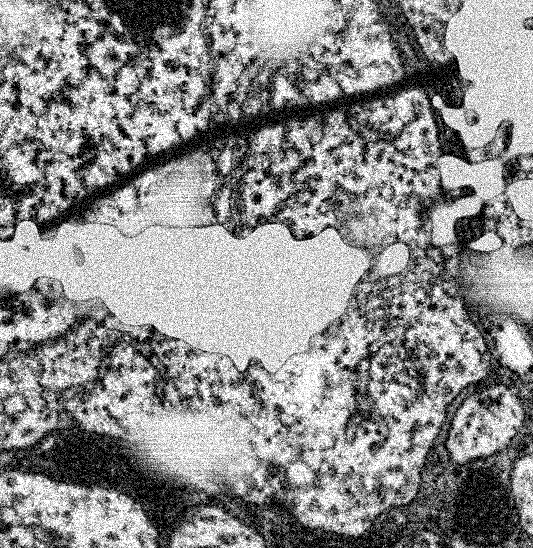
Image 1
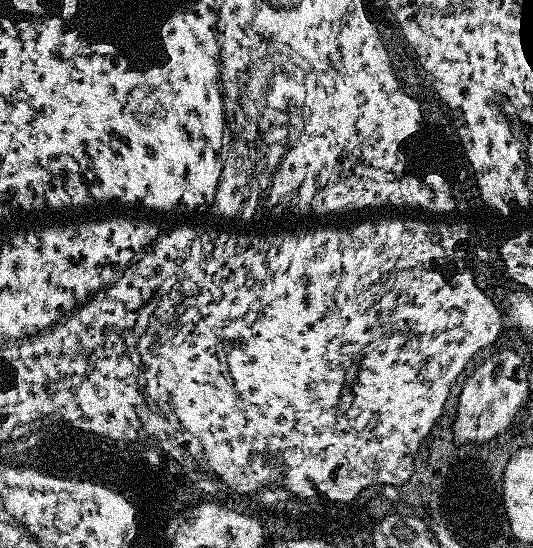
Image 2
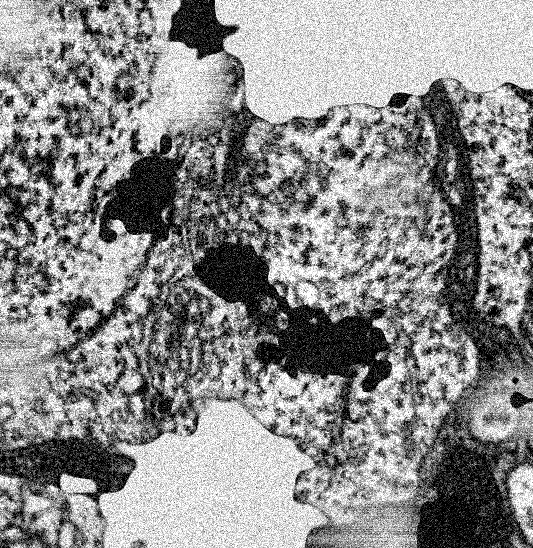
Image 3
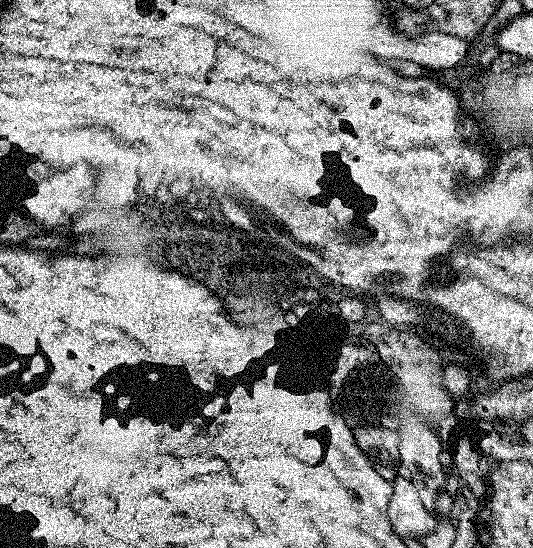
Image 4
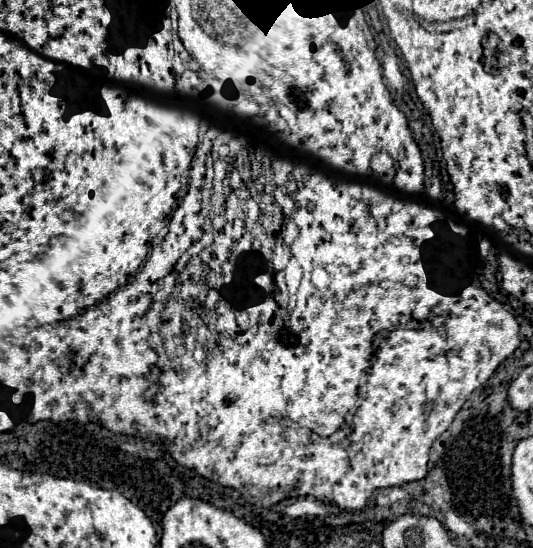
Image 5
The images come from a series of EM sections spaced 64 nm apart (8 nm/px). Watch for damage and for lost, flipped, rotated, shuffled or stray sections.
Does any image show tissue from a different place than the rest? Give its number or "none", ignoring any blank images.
4

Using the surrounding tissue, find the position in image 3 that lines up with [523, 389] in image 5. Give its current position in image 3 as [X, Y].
[491, 419]

